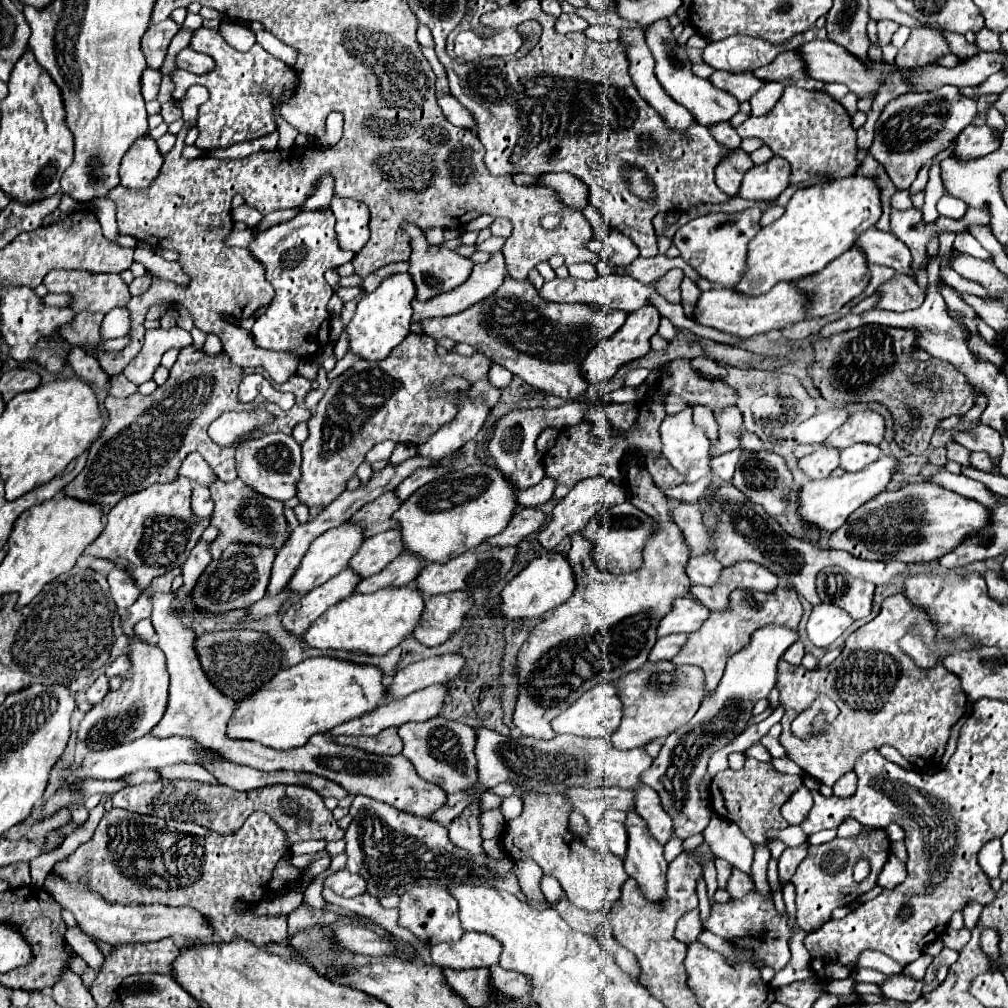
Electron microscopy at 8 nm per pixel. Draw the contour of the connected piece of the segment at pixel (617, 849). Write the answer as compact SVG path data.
M609 822L609 824L597 824L597 826L591 826L591 830L597 830L599 832L599 826L605 826L603 828L603 834L605 834L605 842L609 846L609 850L617 856L625 856L625 850L627 850L627 834L625 834L625 828L621 822Z

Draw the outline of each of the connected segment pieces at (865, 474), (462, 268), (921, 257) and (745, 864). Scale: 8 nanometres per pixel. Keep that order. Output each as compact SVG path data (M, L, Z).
M881 456L877 462L867 466L859 472L845 472L843 476L827 476L823 480L809 480L801 488L801 500L799 500L799 512L803 520L807 520L813 526L819 526L823 530L837 530L843 526L843 522L849 518L853 510L881 494L887 484L891 482L893 474L899 468L899 460L893 456Z
M403 222L403 230L407 234L411 234L411 250L413 252L411 252L409 274L415 282L415 288L417 288L417 300L425 302L429 298L435 298L435 296L447 292L447 290L455 290L457 286L461 286L469 278L469 274L475 266L475 262L471 258L465 258L449 248L439 248L439 246L427 244L423 232L419 232L419 226L411 226L411 222Z
M909 208L909 210L891 210L891 232L909 246L911 254L913 254L913 266L911 266L911 276L915 276L915 280L919 282L919 286L927 286L927 272L925 272L925 266L927 266L927 258L929 258L929 252L927 252L927 242L933 240L933 238L939 238L941 234L945 232L951 232L951 234L959 234L959 232L965 232L967 226L975 226L975 224L989 224L989 212L987 210L979 210L979 208L967 208L967 214L961 218L961 220L953 220L953 218L945 218L945 216L939 216L935 222L925 222L923 220L923 214L917 210L917 208Z
M713 814L703 835L716 858L728 861L745 874L751 874L753 846L735 823Z

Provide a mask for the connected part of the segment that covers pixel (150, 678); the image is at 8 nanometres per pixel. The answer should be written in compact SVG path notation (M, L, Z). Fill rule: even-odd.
M131 640L129 656L133 660L133 666L123 686L115 692L109 692L99 704L95 704L79 724L77 740L85 742L91 750L107 750L111 746L133 742L135 738L149 734L151 728L163 718L169 686L169 674L165 668L163 652L157 646L149 646L147 642Z

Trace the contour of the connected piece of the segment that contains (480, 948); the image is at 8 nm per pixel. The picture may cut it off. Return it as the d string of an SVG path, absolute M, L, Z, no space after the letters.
M465 932L459 942L431 946L429 954L433 964L439 968L481 968L499 962L501 944L487 934Z

